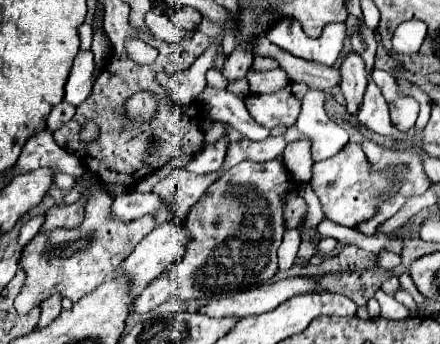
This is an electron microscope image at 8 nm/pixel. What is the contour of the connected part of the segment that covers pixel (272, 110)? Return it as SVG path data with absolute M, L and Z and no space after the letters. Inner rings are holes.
M288 83L286 89L272 95L248 93L244 103L254 121L264 127L292 127L300 115L300 103L306 91L308 87L304 83Z

